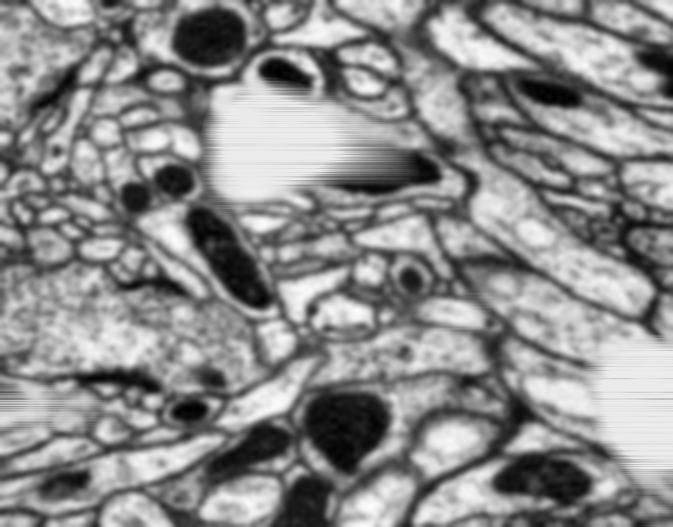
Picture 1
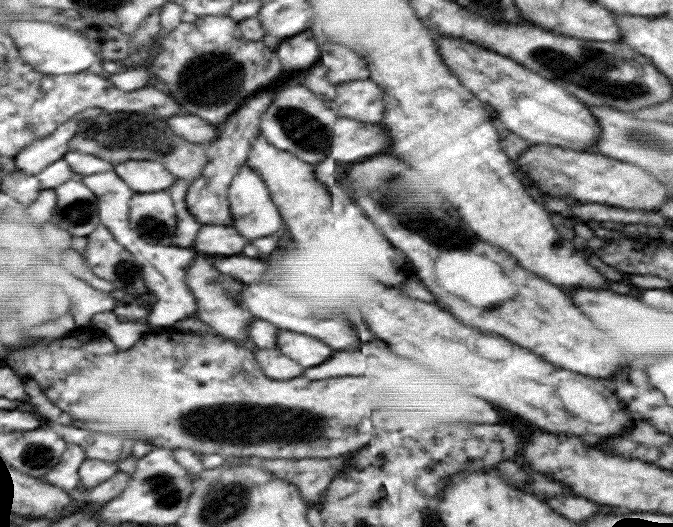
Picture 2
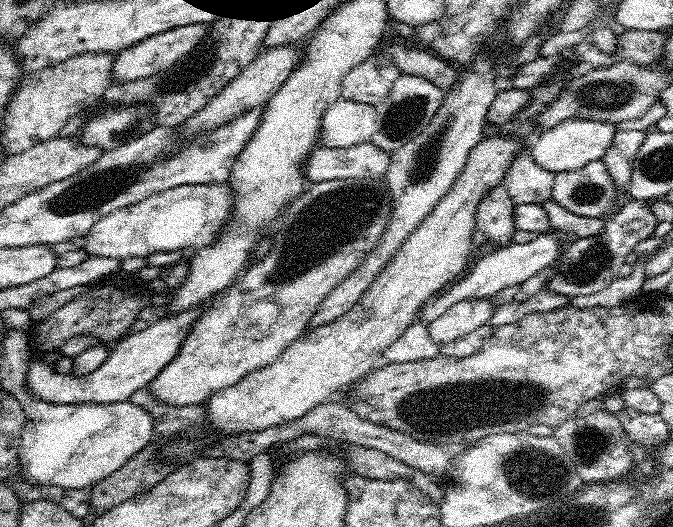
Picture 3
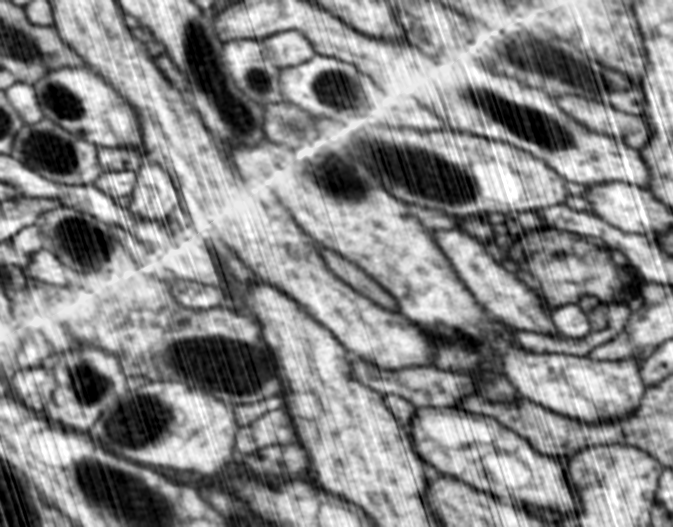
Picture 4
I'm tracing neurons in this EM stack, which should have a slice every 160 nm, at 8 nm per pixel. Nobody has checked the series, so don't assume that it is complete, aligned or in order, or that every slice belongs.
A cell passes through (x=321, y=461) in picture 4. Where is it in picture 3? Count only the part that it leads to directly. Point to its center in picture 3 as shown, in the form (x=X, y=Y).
(x=301, y=523)

